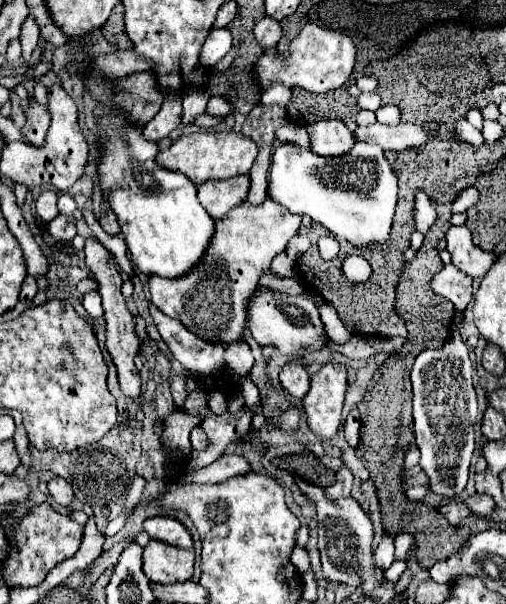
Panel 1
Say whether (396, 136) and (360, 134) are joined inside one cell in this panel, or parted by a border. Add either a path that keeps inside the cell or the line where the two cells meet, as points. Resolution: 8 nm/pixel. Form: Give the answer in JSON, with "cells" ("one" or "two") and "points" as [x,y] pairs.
{"cells":"one","points":[[378,132]]}

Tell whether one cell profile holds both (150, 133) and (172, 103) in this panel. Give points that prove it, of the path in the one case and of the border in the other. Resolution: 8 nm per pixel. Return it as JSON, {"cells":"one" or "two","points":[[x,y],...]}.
{"cells":"one","points":[[154,123]]}

